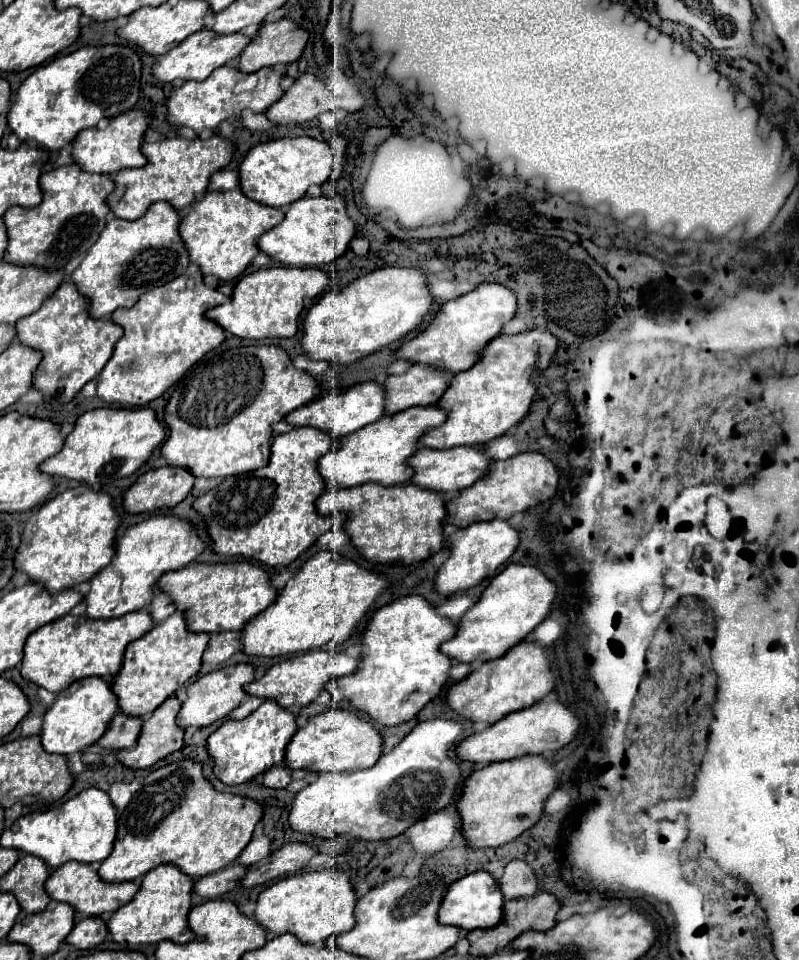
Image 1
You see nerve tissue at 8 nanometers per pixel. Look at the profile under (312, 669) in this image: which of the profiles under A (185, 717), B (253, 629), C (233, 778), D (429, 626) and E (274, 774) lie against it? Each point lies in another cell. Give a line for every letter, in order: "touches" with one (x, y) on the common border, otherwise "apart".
A: touches (247, 684)
B: touches (303, 652)
C: touches (277, 704)
D: touches (353, 672)
E: apart

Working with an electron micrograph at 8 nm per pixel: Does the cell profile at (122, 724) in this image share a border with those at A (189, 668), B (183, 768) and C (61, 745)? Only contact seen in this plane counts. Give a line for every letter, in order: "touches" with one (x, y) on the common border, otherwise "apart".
A: touches (128, 715)
B: apart
C: touches (106, 729)

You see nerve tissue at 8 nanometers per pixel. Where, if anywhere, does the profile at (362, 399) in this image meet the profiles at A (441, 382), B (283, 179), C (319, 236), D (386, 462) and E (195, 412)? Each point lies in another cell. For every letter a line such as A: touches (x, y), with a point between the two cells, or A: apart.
A: touches (383, 399)
B: apart
C: apart
D: touches (360, 427)
E: touches (301, 406)

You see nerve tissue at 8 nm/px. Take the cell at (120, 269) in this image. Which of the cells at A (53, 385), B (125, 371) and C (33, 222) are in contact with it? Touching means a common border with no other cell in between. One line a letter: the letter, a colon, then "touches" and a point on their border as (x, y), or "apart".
A: touches (87, 303)
B: touches (144, 293)
C: touches (99, 234)

